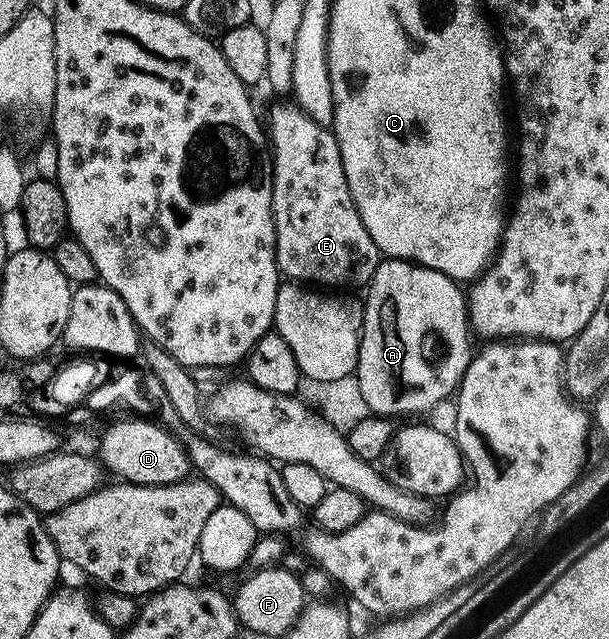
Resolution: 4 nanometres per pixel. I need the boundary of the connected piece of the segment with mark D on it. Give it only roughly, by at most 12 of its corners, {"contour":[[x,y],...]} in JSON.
{"contour":[[129,415],[100,436],[98,459],[130,484],[189,479],[182,440]]}

